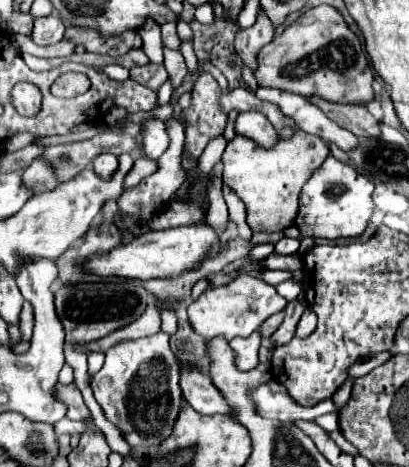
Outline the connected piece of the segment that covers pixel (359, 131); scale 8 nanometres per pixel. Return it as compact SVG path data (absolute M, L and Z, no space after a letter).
M308 98L312 100L312 104L316 104L320 110L324 110L324 114L334 120L338 126L350 130L354 136L358 138L378 138L380 130L378 130L378 120L372 118L372 114L358 106L358 104L332 104L328 100L320 100L320 98Z

